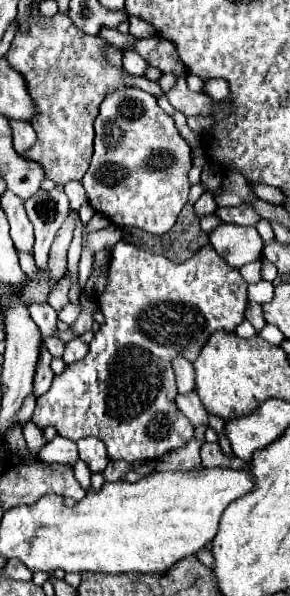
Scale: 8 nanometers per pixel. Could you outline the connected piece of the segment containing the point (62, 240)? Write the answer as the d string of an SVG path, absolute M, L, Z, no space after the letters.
M72 209L72 211L68 213L66 221L62 223L56 241L52 243L50 261L48 261L50 277L52 277L52 279L60 279L60 277L66 273L66 251L68 251L68 245L70 245L70 241L72 241L72 233L74 233L78 221L80 221L78 211Z

